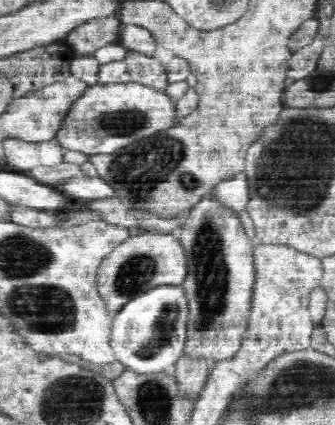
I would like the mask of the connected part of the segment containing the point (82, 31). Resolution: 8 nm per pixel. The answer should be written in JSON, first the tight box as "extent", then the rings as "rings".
{"extent":[64,16,122,54],"rings":[[[116,16],[97,19],[76,27],[64,38],[77,54],[91,54],[102,46],[118,41],[122,25]]]}

